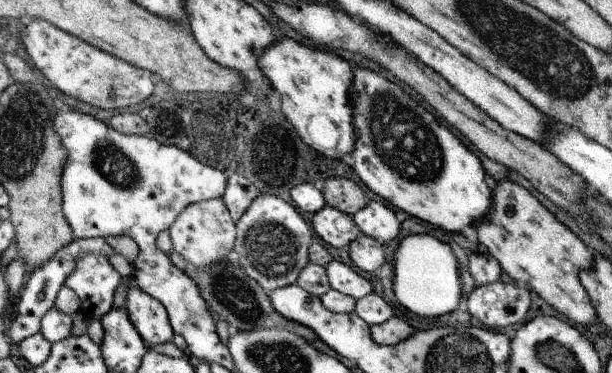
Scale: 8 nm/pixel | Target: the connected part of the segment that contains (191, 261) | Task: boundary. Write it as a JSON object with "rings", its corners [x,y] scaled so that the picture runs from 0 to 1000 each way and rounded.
{"rings":[[[350,531],[309,552],[275,617],[283,670],[297,684],[309,716],[337,721],[353,700],[381,689],[381,662],[387,646],[387,603],[363,531]]]}

